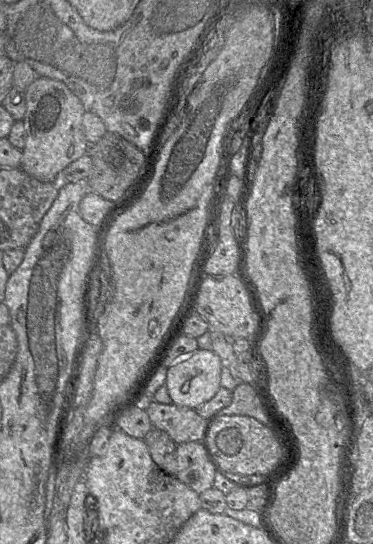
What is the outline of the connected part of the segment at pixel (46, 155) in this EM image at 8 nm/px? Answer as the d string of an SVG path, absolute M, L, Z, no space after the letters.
M37 76L24 92L26 143L20 168L39 181L58 184L59 173L89 149L82 125L84 106L63 82L43 76Z

